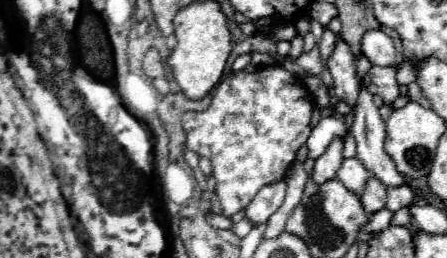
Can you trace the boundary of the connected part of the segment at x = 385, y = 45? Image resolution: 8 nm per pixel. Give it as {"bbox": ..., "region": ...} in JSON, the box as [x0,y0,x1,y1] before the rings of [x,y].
{"bbox":[361,30,395,66],"region":[[[369,30],[367,34],[363,34],[361,50],[363,50],[363,56],[367,56],[371,64],[393,66],[395,44],[393,44],[393,40],[385,32]]]}

